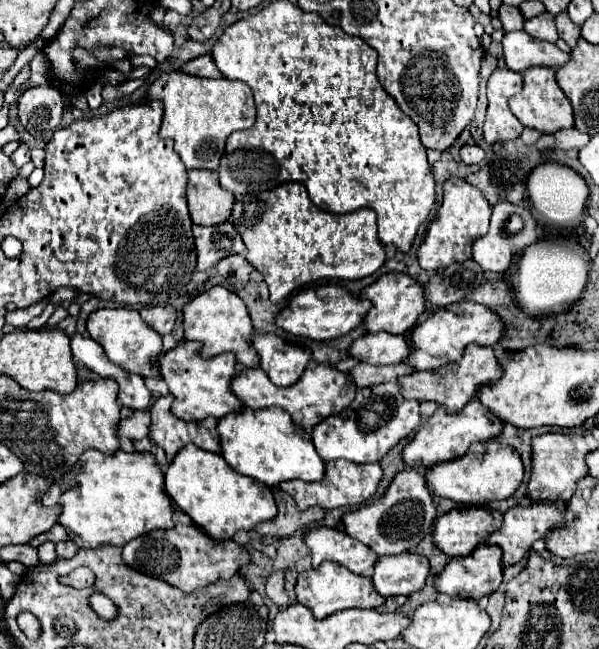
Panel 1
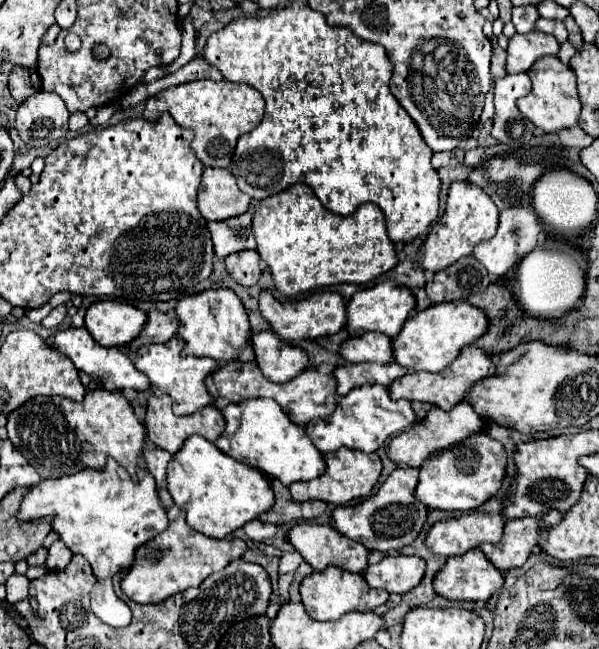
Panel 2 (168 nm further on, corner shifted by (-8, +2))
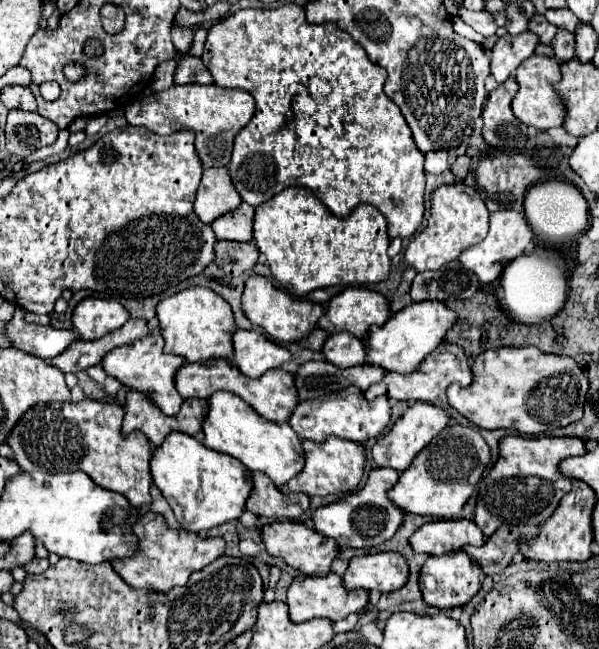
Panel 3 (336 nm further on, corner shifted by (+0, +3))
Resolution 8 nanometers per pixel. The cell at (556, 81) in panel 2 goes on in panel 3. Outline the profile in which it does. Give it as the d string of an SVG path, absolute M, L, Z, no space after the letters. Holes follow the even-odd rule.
M532 54L524 60L524 64L516 70L516 82L518 82L518 94L512 100L512 112L514 116L524 122L526 126L534 126L538 130L548 130L554 126L562 126L564 122L564 106L554 90L554 84L560 82L560 64L552 56L538 56Z

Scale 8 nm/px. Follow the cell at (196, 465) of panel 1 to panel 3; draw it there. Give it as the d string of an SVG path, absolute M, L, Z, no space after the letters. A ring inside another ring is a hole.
M168 434L164 446L158 446L152 454L150 474L174 510L176 520L188 532L206 532L214 526L238 520L252 490L248 470L242 462L206 448L198 438L188 434Z

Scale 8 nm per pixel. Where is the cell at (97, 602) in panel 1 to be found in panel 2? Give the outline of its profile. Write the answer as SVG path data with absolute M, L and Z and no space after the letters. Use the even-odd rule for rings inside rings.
M114 459L102 469L82 469L60 479L42 479L34 485L20 505L18 519L52 517L52 529L72 553L80 553L92 565L98 583L90 593L92 611L112 627L126 627L132 621L130 607L112 589L112 575L120 567L130 567L138 545L146 543L168 527L166 509L156 491L156 479L148 469L138 467L136 481Z

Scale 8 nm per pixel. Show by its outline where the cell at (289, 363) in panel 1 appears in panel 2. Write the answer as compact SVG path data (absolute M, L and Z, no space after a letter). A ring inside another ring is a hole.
M258 331L252 335L252 347L258 367L274 383L288 383L292 375L300 375L300 371L308 367L308 353L282 341L272 331Z

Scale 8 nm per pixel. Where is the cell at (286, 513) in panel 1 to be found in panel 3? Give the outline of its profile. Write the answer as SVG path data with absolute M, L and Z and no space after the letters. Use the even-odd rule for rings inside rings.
M252 472L252 494L248 496L246 510L266 518L298 518L308 510L306 494L282 494L266 474Z

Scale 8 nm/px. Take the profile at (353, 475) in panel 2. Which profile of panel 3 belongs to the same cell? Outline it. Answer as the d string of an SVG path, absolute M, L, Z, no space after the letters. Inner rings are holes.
M328 436L320 444L302 440L302 448L304 448L306 464L304 464L302 472L298 472L292 480L288 480L280 488L284 494L304 492L308 496L328 496L328 494L348 494L348 492L356 490L356 486L362 478L362 472L364 472L364 462L366 462L362 444Z

